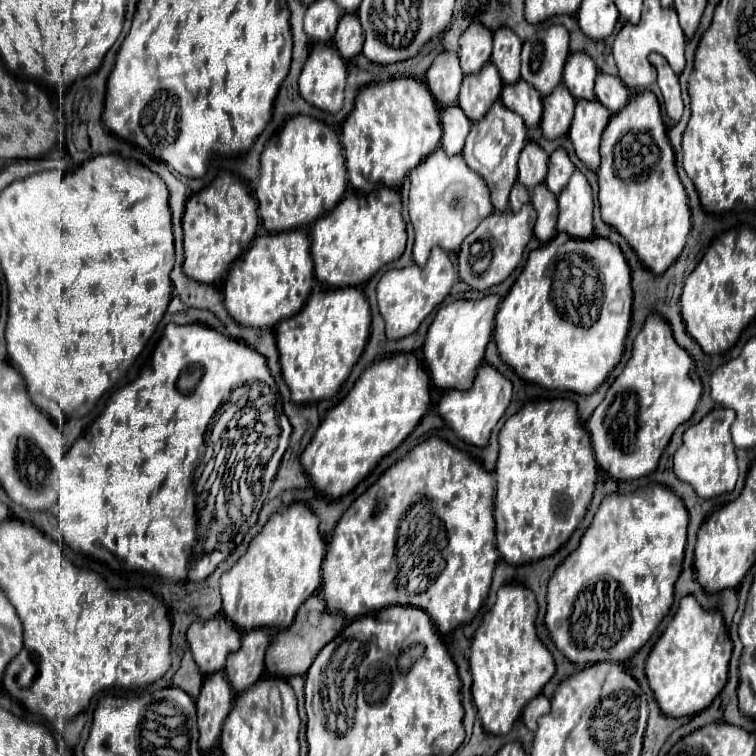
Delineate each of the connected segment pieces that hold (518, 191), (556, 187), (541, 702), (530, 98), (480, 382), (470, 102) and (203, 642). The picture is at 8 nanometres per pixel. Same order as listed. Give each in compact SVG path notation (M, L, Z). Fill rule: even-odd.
M514 184L512 192L510 192L510 206L508 210L510 212L518 212L522 208L522 204L528 204L530 202L530 192L526 188L522 188L522 184Z
M564 148L554 150L552 156L550 156L550 166L548 166L548 176L546 176L546 188L554 196L558 196L566 188L572 172L574 172L574 164L570 162L566 150Z
M540 694L540 696L536 696L536 698L524 708L522 720L524 720L526 728L528 728L530 732L534 732L534 730L536 730L536 720L538 720L540 716L548 714L548 712L550 712L550 698L546 698L544 694Z
M524 80L504 86L500 100L508 110L522 116L526 128L540 124L542 96L540 96L540 92L536 92L536 88L532 88L530 84L524 84Z
M482 364L478 370L478 376L474 380L474 386L468 392L456 392L456 390L446 392L438 402L438 410L440 410L440 416L450 424L450 428L460 436L460 440L486 448L494 426L504 416L504 412L510 404L510 398L512 398L510 380L504 378L490 364Z
M488 62L478 72L478 76L466 76L464 78L458 106L464 110L464 114L472 122L478 122L484 118L488 108L500 98L502 86L504 86L504 82L500 80L496 66L492 62Z
M214 618L210 622L194 622L188 628L188 642L194 660L204 676L222 672L228 654L240 648L242 634L232 628L224 618Z

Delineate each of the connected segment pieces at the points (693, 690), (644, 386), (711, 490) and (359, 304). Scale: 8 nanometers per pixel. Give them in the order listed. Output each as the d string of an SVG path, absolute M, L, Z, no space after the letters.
M694 596L680 600L678 612L646 660L646 676L660 710L668 716L694 716L708 708L728 680L732 642L722 612L702 610Z
M648 316L634 340L630 362L588 420L600 468L614 480L636 480L656 470L674 430L692 418L700 394L702 384L692 358L672 340L672 330L660 316Z
M714 408L696 426L684 432L684 444L674 454L674 474L690 484L700 498L714 498L724 492L732 492L738 480L738 466L734 456L734 444L730 438L730 424L734 412L726 408Z
M354 286L314 292L302 312L280 324L276 330L276 346L280 350L282 376L290 388L292 402L314 404L332 398L362 356L370 336L370 324L370 306L364 294Z

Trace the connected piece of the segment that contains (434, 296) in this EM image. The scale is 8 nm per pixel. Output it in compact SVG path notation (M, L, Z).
M434 248L424 268L410 264L400 270L388 270L378 282L378 308L386 322L388 340L400 340L416 332L422 320L446 298L456 282L454 264L442 248Z

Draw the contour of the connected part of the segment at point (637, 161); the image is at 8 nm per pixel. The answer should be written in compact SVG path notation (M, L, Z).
M652 92L636 94L610 118L602 136L600 154L598 200L602 220L626 238L646 268L654 274L664 274L684 250L692 224L688 198L674 166L670 140L666 138L660 104Z

